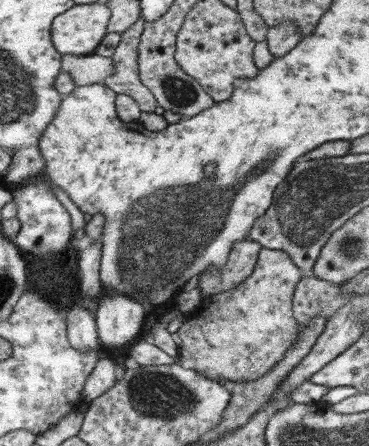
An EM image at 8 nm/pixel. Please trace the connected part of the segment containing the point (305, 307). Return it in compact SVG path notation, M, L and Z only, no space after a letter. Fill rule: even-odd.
M314 275L302 277L295 286L292 297L292 316L300 323L303 324L309 318L317 316L318 314L324 315L324 319L328 320L330 315L334 314L342 308L352 297L352 293L342 292L339 285L326 282L325 280L318 280Z

